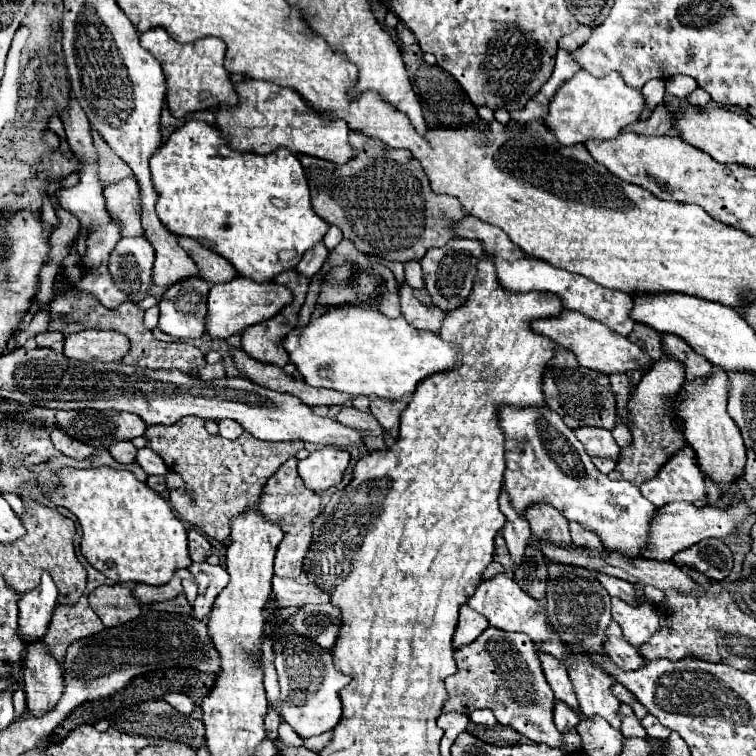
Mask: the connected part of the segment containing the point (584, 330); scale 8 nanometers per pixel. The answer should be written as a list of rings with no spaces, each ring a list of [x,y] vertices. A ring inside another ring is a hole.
[[[564,310],[556,318],[534,320],[532,328],[536,332],[552,338],[560,346],[572,350],[582,366],[598,370],[598,372],[604,372],[604,374],[630,374],[630,372],[636,372],[636,370],[646,372],[652,366],[652,360],[650,360],[650,356],[648,356],[648,352],[644,348],[640,348],[638,344],[630,342],[628,338],[624,338],[620,334],[614,334],[604,324],[600,324],[596,320],[590,320],[584,314],[580,314],[580,312]]]

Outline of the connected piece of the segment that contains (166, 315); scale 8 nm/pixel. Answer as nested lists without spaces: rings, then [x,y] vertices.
[[[200,276],[168,286],[160,300],[158,328],[178,338],[200,338],[204,334],[208,290],[208,282]]]

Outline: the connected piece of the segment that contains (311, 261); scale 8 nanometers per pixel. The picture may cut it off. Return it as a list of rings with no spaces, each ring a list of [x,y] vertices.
[[[320,242],[318,246],[314,246],[312,250],[308,250],[306,254],[304,254],[304,258],[298,262],[298,266],[296,266],[296,272],[298,274],[302,274],[302,276],[306,276],[306,278],[312,278],[320,268],[322,268],[322,264],[324,264],[324,260],[328,258],[328,250],[326,250],[326,246]]]

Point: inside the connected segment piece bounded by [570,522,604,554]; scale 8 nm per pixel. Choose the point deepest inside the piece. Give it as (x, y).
(581, 537)

